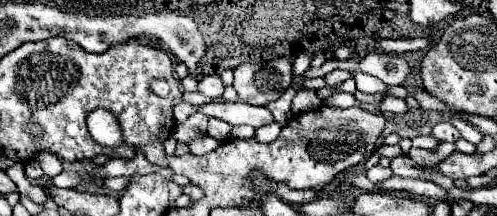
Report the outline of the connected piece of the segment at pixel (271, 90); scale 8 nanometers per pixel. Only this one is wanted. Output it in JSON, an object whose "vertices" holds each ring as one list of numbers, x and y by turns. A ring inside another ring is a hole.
{"vertices":[[289,57,271,59,265,63,243,63,235,69,233,87,241,101,249,105,267,105,277,101,291,85]]}

